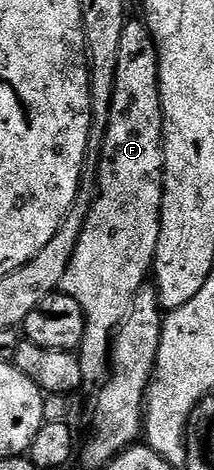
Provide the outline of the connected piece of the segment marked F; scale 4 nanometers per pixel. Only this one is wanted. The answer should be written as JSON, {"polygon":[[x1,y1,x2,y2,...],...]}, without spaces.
{"polygon":[[128,20,121,28,121,45,117,55,117,80,113,84,113,100,109,108,109,128,105,132,105,148,101,148,99,191,95,194,87,222,83,225,77,248,59,290,73,296,81,304,85,316,85,332,78,348,83,386,98,388,107,381,111,344,116,330,123,325,135,293,148,281,155,265,155,249,161,236,163,211,163,97,159,95,159,53,155,39,142,20]]}

